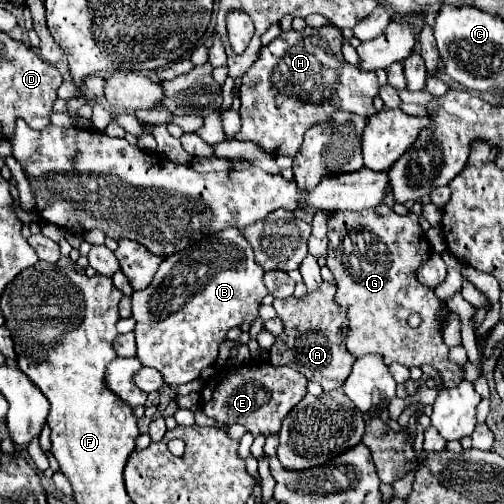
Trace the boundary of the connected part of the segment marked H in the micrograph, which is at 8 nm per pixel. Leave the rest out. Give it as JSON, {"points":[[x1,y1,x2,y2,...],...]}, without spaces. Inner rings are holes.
{"points":[[332,24,322,26,320,30,316,28,304,28,302,32,290,30,282,32,274,42,262,48,260,58,254,62,254,66,244,74,242,86,240,86,240,118,242,118,242,130,236,136,238,140,250,140,258,146,262,146,268,154,272,156,294,156,298,148,302,146,302,136,304,132,320,122,330,118,330,108,336,110,350,110,354,114,362,116,372,116,376,112,372,100,378,94,378,80,374,72,362,72,360,68,348,64,342,56,342,32,334,28]]}

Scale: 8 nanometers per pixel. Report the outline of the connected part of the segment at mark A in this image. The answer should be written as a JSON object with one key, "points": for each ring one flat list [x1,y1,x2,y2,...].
{"points":[[322,282,318,290,308,292,302,298,290,296,286,300,274,300,274,310,284,322,284,332,276,338,268,356,272,366,290,366,302,372,308,382,318,382,326,392,342,388,356,360,344,344,346,312,342,312,342,308,334,302,334,292,334,282]]}

